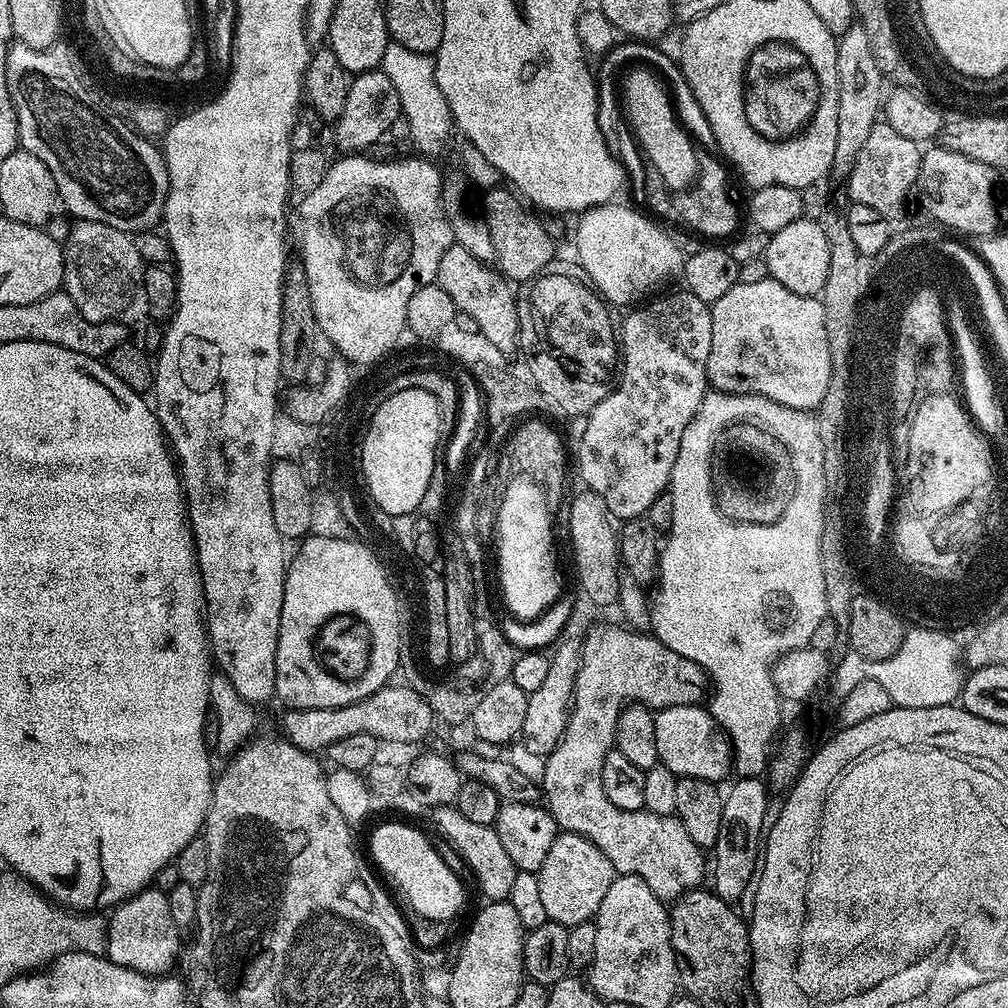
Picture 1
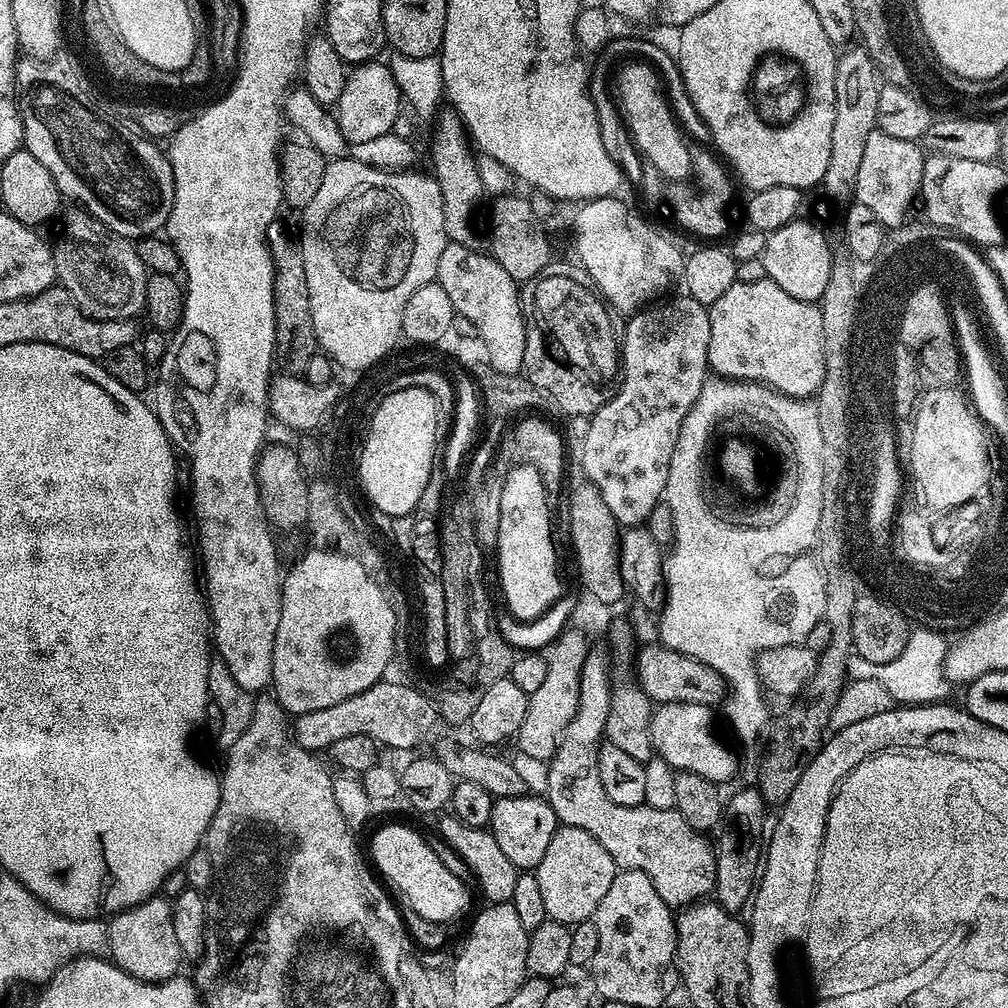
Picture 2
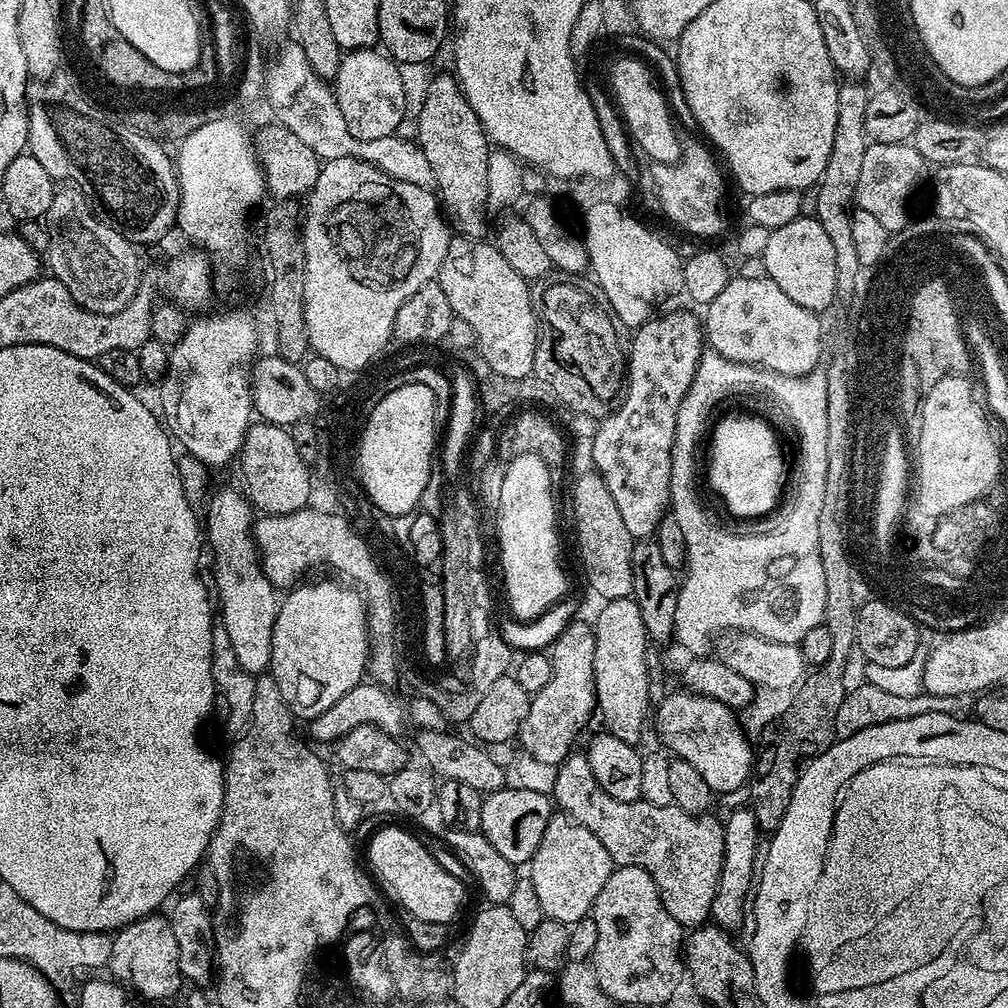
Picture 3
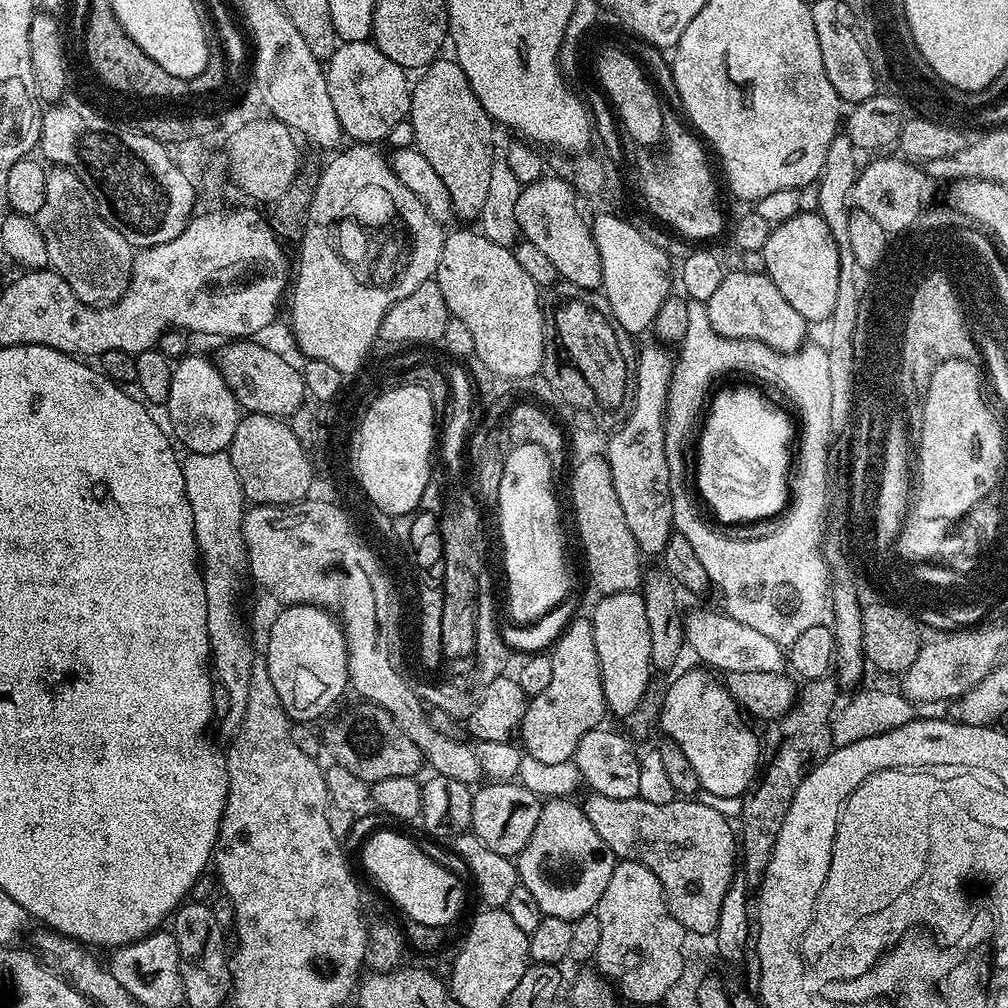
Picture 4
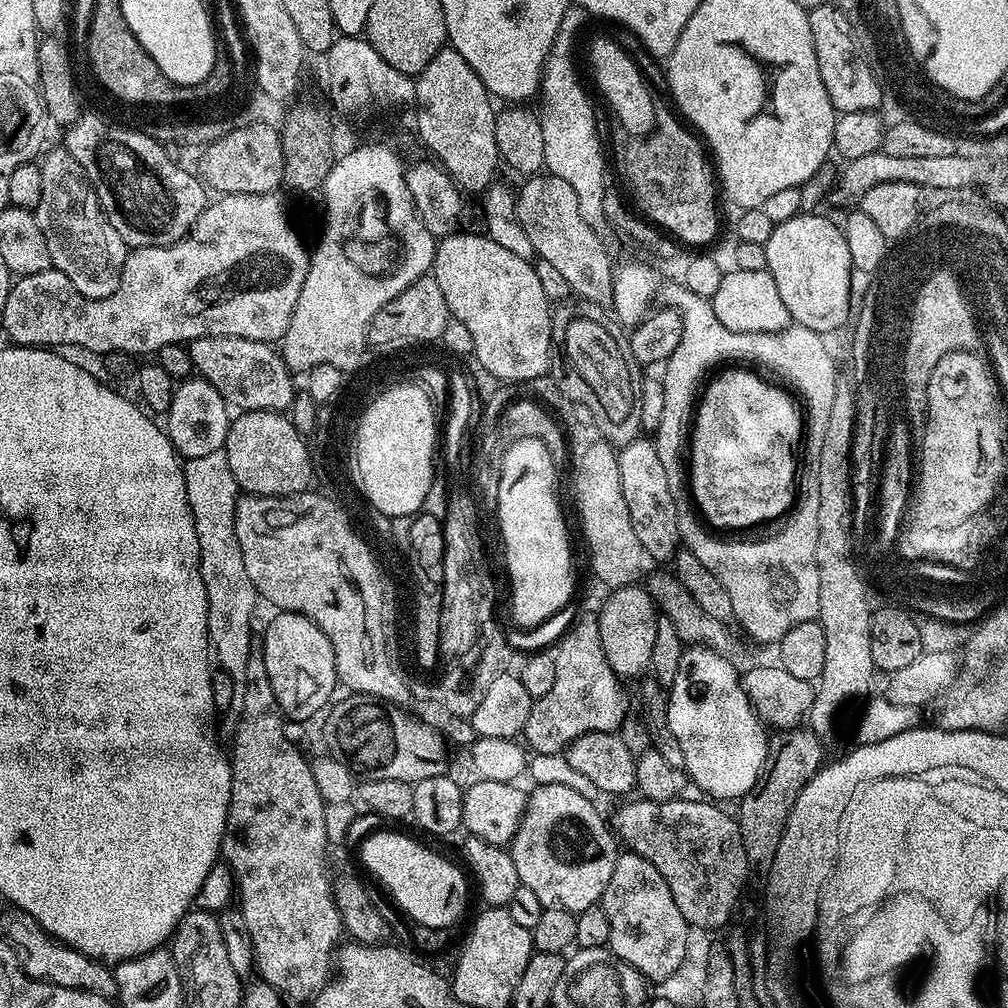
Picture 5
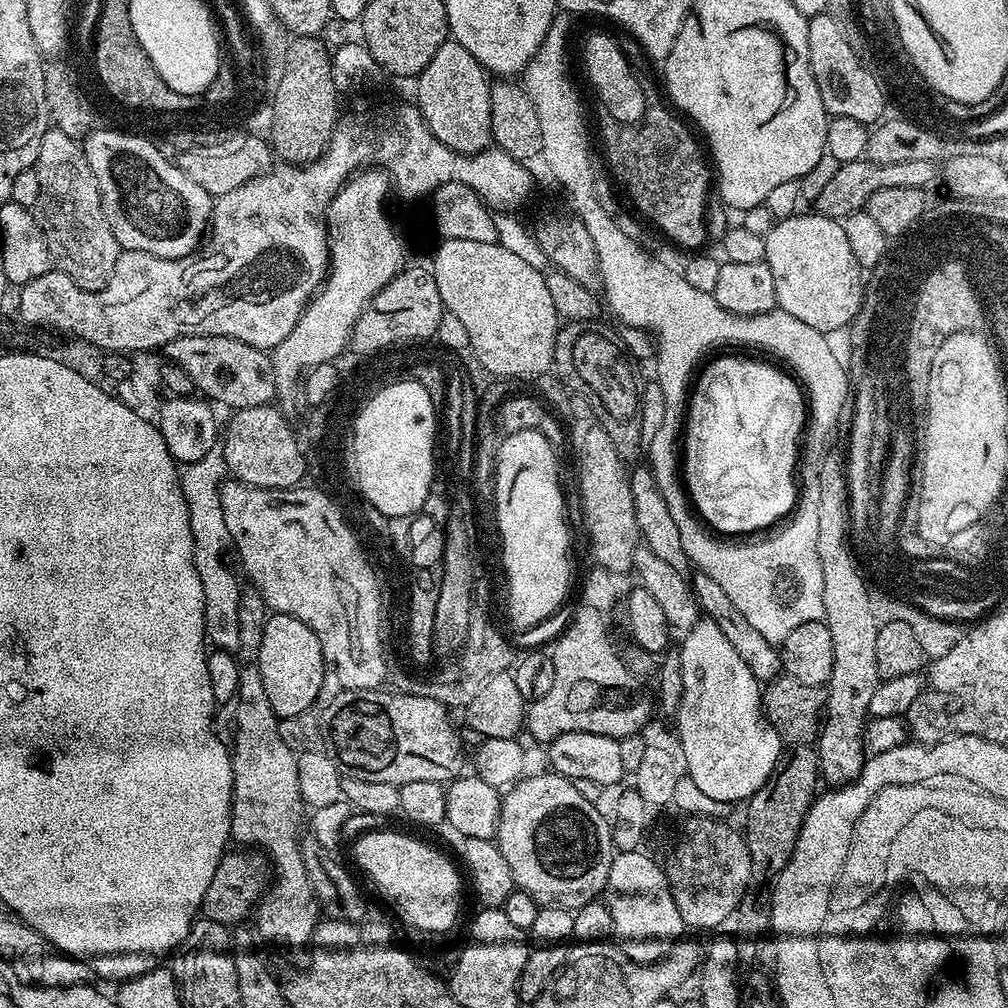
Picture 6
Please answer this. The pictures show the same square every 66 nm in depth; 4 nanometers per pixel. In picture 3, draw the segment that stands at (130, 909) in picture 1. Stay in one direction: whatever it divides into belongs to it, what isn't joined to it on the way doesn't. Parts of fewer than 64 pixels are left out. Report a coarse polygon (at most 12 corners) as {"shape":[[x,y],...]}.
{"shape":[[169,917],[112,936],[111,975],[148,1000],[182,985]]}

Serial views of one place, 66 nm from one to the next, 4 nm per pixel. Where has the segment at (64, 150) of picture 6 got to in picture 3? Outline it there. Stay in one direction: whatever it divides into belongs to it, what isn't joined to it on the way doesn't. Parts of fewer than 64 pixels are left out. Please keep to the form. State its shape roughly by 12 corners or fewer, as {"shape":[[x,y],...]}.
{"shape":[[57,187],[46,268],[86,310],[141,291],[137,245]]}

